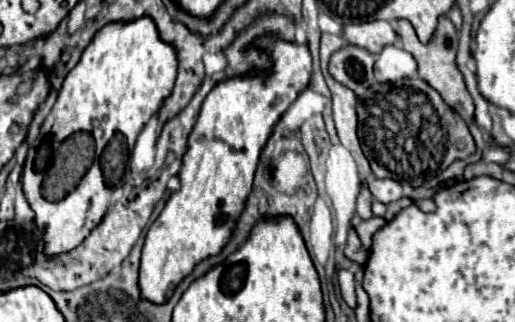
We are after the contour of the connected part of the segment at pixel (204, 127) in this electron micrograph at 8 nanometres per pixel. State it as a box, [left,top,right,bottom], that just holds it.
[139,34,311,304]

